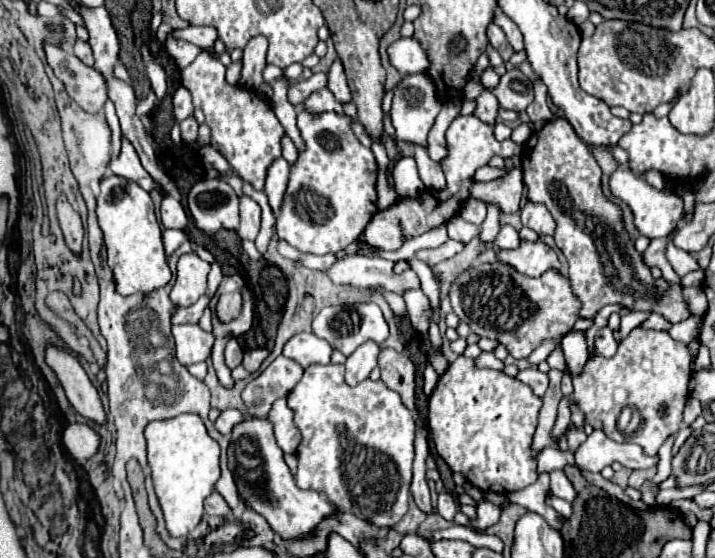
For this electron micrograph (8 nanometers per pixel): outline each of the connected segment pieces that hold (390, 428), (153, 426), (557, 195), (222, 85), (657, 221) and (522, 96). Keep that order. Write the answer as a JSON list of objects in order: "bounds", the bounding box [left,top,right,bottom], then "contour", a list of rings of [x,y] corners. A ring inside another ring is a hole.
[{"bounds":[288,365,416,527],"contour":[[[310,365],[298,385],[288,393],[288,407],[294,411],[296,427],[302,431],[302,443],[296,453],[296,485],[322,493],[338,509],[354,513],[376,527],[394,527],[408,511],[416,437],[414,417],[402,405],[398,393],[386,389],[380,379],[364,379],[356,387],[346,385],[344,365]]]},{"bounds":[144,413,220,537],"contour":[[[182,413],[178,417],[152,421],[144,429],[144,437],[146,437],[146,443],[148,443],[148,467],[152,471],[152,483],[154,483],[156,497],[160,501],[162,513],[164,513],[166,529],[172,537],[186,537],[200,523],[202,513],[204,513],[202,503],[214,491],[214,483],[220,477],[220,465],[218,465],[220,447],[206,433],[206,427],[196,413]]]},{"bounds":[522,117,690,325],"contour":[[[564,117],[550,119],[540,131],[532,133],[530,141],[524,143],[522,171],[524,171],[524,185],[528,189],[528,199],[544,203],[556,221],[554,241],[568,259],[570,265],[568,277],[572,283],[572,291],[582,301],[580,317],[594,317],[604,305],[610,303],[618,303],[628,311],[658,313],[672,325],[690,317],[688,303],[682,295],[682,287],[670,285],[666,279],[654,279],[650,267],[642,261],[642,255],[634,249],[634,241],[628,229],[624,227],[620,205],[612,203],[602,191],[602,171],[596,159],[592,157],[588,147],[580,141],[580,137],[574,133],[572,125]]]},{"bounds":[182,51,284,191],"contour":[[[202,51],[192,65],[182,69],[182,85],[190,91],[194,105],[206,115],[206,125],[212,131],[212,147],[220,151],[244,183],[262,191],[268,165],[282,155],[280,137],[284,129],[264,99],[256,97],[250,89],[228,85],[225,75],[226,67]]]},{"bounds":[610,167,684,239],"contour":[[[618,167],[612,177],[610,177],[610,191],[624,203],[630,205],[632,213],[634,213],[634,225],[638,227],[638,231],[650,239],[656,239],[656,237],[666,237],[670,235],[680,217],[682,217],[682,211],[684,211],[684,203],[682,203],[682,197],[670,189],[654,189],[652,185],[648,185],[644,181],[642,175],[634,173],[632,169],[628,167]]]},{"bounds":[490,69,534,111],"contour":[[[512,69],[500,77],[500,83],[490,89],[490,93],[496,95],[500,107],[524,111],[534,101],[532,81],[524,77],[518,69]]]}]

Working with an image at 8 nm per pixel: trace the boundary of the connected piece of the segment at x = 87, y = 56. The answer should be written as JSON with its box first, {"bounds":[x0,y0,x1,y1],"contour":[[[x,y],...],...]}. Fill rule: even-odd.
{"bounds":[74,39,94,65],"contour":[[[76,39],[76,43],[74,43],[74,53],[76,53],[76,57],[78,57],[82,63],[94,65],[94,57],[92,57],[92,49],[90,49],[88,41]]]}

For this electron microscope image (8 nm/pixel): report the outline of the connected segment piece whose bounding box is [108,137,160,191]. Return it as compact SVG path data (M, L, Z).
M122 137L122 147L120 147L120 155L118 157L112 157L110 163L108 163L108 169L118 175L118 177L124 177L128 181L134 181L138 183L142 189L150 191L150 189L160 189L154 179L146 173L146 169L142 167L140 159L138 159L138 153L136 149L132 147L132 143L128 139Z

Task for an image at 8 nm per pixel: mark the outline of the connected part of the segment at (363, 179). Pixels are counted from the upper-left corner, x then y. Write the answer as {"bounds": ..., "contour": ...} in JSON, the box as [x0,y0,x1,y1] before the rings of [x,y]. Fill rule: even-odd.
{"bounds":[276,109,378,255],"contour":[[[304,109],[298,111],[298,129],[304,139],[306,149],[298,151],[296,163],[290,167],[290,179],[286,187],[286,195],[276,217],[276,233],[280,239],[296,247],[304,253],[326,255],[354,243],[372,215],[376,213],[376,175],[378,165],[370,147],[364,147],[350,129],[350,117],[338,115],[334,111],[326,113],[308,113]]]}

